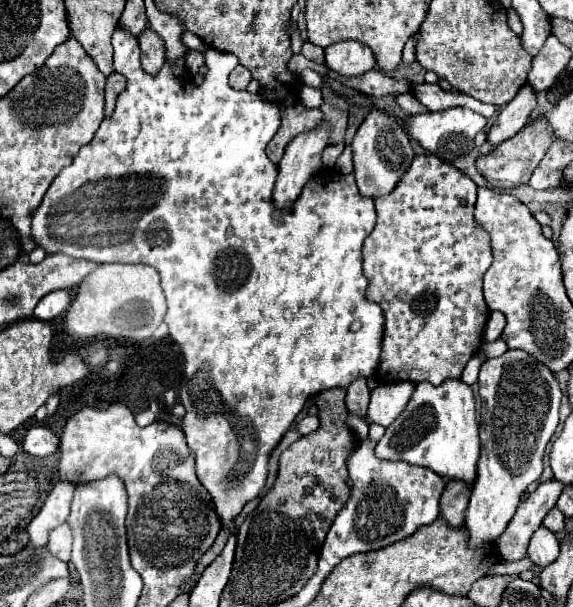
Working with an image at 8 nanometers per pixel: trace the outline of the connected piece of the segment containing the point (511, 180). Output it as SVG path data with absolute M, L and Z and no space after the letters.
M538 118L532 120L530 124L526 124L514 138L498 144L492 152L488 154L480 154L476 158L476 168L478 172L488 180L488 184L492 188L500 188L500 190L510 190L522 184L528 184L534 168L540 164L540 160L544 158L546 150L550 148L554 140L554 130L550 128L550 124L546 122L546 118Z

